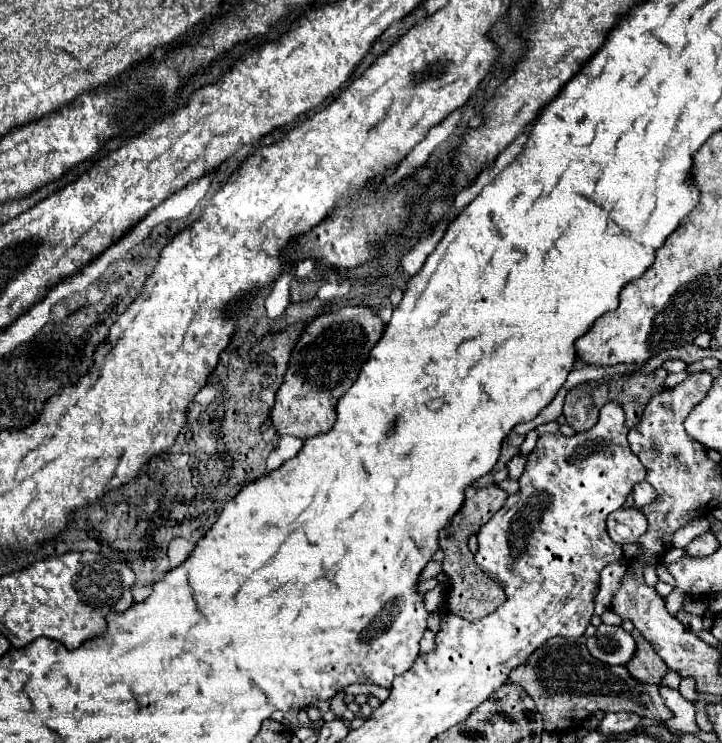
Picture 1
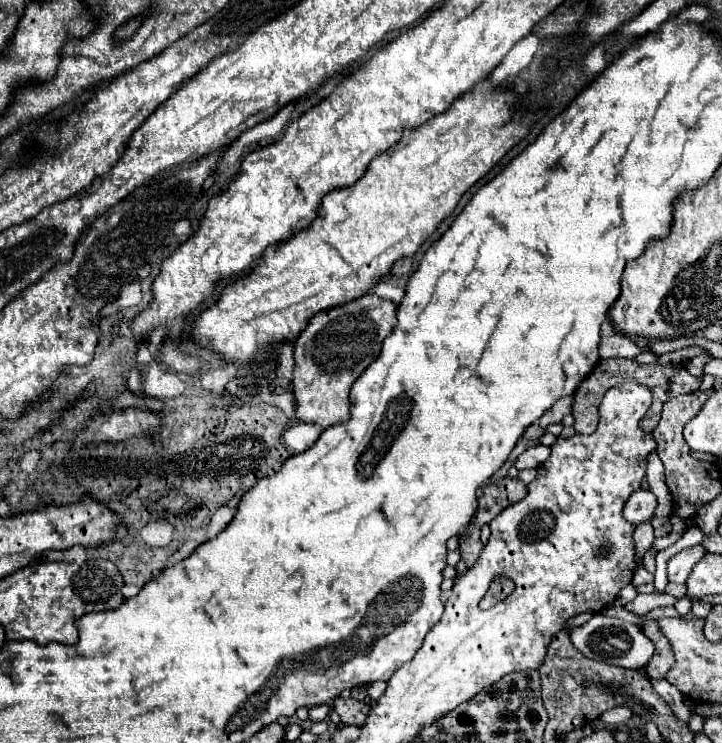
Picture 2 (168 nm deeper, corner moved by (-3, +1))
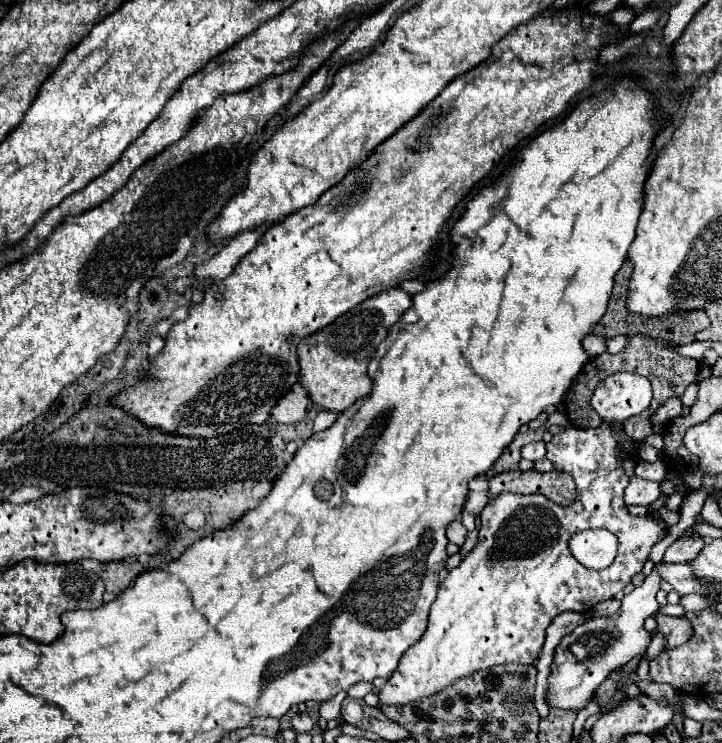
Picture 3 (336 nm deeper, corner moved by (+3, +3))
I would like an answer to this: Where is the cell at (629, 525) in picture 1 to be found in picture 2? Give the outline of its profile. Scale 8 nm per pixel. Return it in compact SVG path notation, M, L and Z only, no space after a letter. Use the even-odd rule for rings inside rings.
M638 489L626 501L626 505L624 505L624 517L628 521L632 521L634 525L638 525L638 523L654 517L656 505L658 505L658 501L656 501L656 497L654 497L652 491Z

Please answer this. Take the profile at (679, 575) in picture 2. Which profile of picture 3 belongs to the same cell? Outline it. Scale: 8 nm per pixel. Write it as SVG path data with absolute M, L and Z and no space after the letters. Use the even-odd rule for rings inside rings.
M654 567L640 587L624 595L622 607L618 613L610 617L592 617L560 641L560 645L556 647L556 657L554 657L554 663L550 665L550 677L548 677L548 705L550 707L580 711L582 707L586 707L596 687L614 669L624 667L634 657L644 657L652 641L652 633L648 633L642 625L646 617L654 615L660 609L656 601L656 591L660 589L660 583L662 583L660 573Z

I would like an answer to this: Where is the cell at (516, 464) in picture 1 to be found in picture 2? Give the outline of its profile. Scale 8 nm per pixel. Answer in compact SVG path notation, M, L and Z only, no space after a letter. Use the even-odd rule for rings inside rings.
M534 445L530 449L526 449L518 459L516 459L516 467L518 469L530 469L530 467L540 467L550 455L550 447L546 445Z

